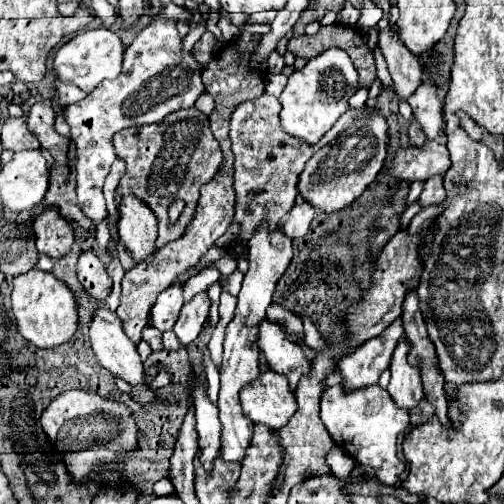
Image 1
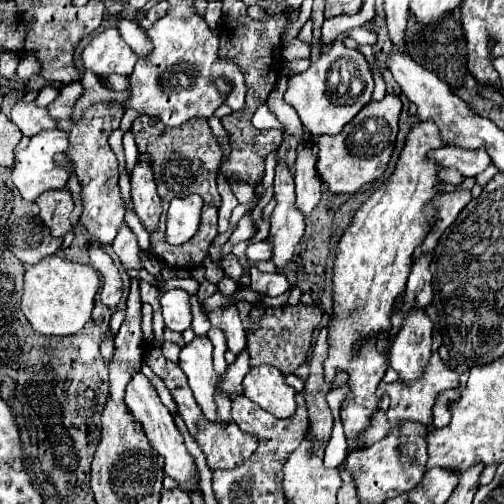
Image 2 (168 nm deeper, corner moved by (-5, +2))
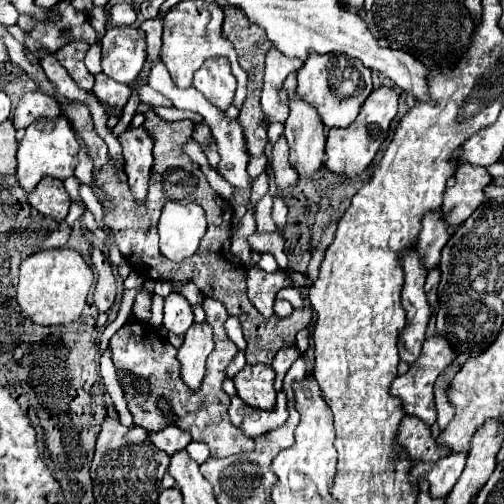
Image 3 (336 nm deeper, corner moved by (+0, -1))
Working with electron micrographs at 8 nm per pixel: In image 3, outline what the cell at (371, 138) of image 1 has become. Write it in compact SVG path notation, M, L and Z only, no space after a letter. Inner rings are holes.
M380 86L374 90L368 100L364 102L356 122L346 128L330 128L328 130L328 142L326 142L326 166L344 176L356 176L368 168L368 164L374 160L380 144L388 136L388 126L398 110L398 94L390 86Z

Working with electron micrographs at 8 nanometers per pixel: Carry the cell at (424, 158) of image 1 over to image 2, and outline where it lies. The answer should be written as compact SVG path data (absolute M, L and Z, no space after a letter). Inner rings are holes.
M443 145L439 149L431 149L427 153L427 159L435 161L441 167L453 167L463 177L475 177L475 175L483 173L491 165L491 159L489 159L485 149L469 151L469 149L451 147L451 145Z

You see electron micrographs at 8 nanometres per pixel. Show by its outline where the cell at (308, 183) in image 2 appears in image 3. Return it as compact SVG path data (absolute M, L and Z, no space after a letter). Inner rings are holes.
M290 74L284 82L284 88L288 92L288 106L290 106L290 116L286 118L284 126L284 136L290 144L290 156L292 156L292 166L298 170L302 178L310 178L324 162L324 146L326 146L326 126L314 106L304 102L302 98L296 96L296 74Z

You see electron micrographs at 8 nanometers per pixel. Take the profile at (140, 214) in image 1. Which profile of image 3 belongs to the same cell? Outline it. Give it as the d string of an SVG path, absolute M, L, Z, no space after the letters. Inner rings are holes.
M126 128L118 136L122 144L122 156L126 160L124 172L128 176L130 190L134 192L134 198L138 202L144 202L148 192L148 178L152 168L152 136L146 128Z

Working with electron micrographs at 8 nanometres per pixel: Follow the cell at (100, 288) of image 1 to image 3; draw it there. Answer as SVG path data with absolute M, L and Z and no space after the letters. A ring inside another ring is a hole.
M94 248L92 252L92 264L96 272L96 290L94 290L94 304L100 312L106 312L114 304L116 296L116 276L114 266L106 258L106 254L100 248Z

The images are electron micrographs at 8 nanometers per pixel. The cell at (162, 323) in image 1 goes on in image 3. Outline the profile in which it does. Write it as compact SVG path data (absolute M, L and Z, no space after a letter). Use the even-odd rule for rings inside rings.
M172 292L164 300L164 328L174 334L184 334L194 322L192 308L184 296Z

